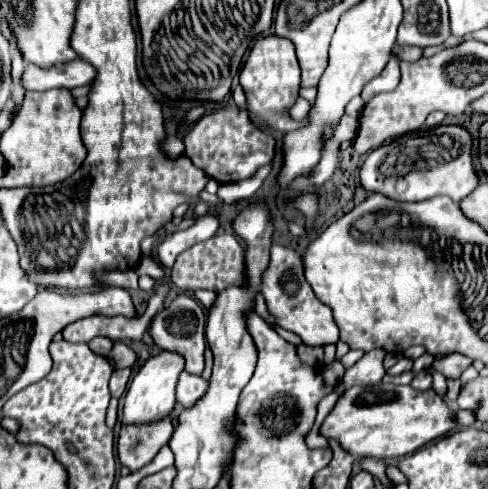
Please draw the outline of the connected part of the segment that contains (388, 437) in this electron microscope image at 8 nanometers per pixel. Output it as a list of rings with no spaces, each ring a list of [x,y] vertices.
[[[378,383],[374,387],[346,389],[324,419],[320,435],[338,441],[346,453],[358,459],[394,459],[418,451],[422,445],[452,431],[454,427],[454,413],[434,391],[416,391],[410,385]]]

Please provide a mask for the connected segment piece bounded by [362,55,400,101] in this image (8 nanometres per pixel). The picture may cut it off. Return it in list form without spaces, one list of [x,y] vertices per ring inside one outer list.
[[[392,55],[392,59],[388,61],[388,67],[376,77],[372,79],[370,83],[366,83],[366,87],[362,89],[362,99],[364,101],[370,101],[376,93],[382,93],[382,91],[392,91],[398,81],[400,81],[400,69],[398,69],[398,57]]]

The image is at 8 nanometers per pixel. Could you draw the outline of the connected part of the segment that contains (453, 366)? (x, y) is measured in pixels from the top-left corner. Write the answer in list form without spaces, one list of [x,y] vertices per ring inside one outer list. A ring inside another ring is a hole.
[[[454,351],[454,353],[442,355],[440,359],[436,359],[432,363],[432,369],[438,371],[438,373],[442,373],[446,379],[458,379],[462,375],[462,371],[466,367],[470,367],[470,365],[472,365],[472,359],[468,359],[466,355]]]

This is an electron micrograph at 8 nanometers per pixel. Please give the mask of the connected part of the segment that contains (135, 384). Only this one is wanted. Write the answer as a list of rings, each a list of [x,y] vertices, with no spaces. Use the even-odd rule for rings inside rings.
[[[162,351],[154,357],[150,357],[140,367],[140,371],[132,379],[132,385],[126,393],[122,425],[148,425],[148,423],[156,423],[156,421],[168,417],[176,403],[174,389],[176,389],[176,381],[178,381],[178,375],[182,373],[182,369],[184,369],[184,359],[178,353]]]

